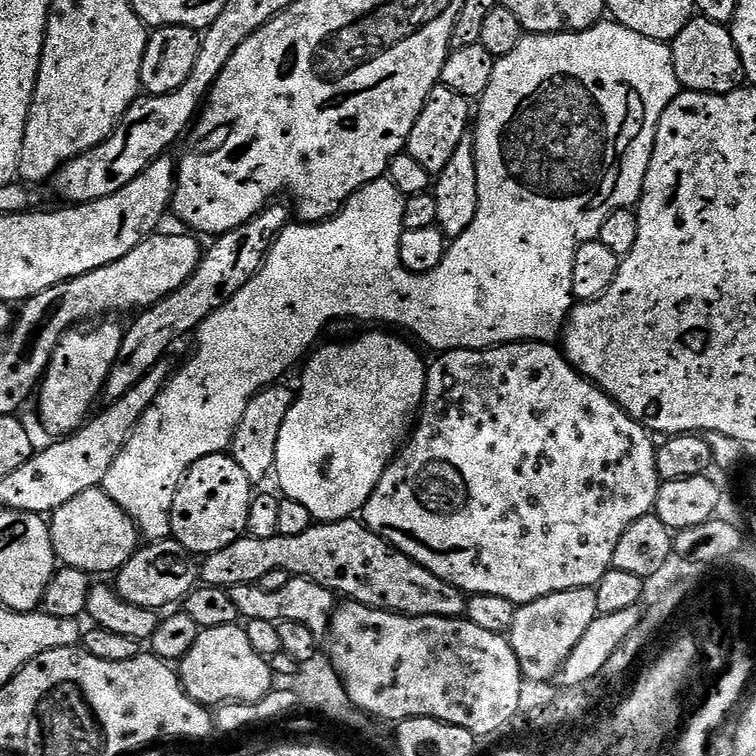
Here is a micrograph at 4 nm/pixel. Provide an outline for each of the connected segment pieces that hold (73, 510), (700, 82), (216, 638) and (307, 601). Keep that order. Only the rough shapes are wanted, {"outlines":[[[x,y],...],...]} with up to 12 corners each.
{"outlines":[[[103,487],[51,513],[57,561],[119,572],[142,544]],[[693,18],[671,41],[681,89],[741,87],[740,55],[725,25]],[[239,623],[201,628],[179,660],[205,706],[258,702],[268,660]],[[305,576],[228,589],[245,621],[302,622],[327,637],[337,593]]]}

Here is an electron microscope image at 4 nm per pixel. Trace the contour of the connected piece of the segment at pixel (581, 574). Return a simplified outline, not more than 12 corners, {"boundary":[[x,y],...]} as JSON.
{"boundary":[[552,342],[454,348],[362,523],[465,594],[595,588],[657,445]]}

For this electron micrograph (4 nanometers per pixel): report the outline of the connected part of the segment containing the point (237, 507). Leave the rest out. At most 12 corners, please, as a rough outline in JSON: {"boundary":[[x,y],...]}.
{"boundary":[[234,457],[194,462],[172,535],[203,558],[248,530],[254,485]]}

